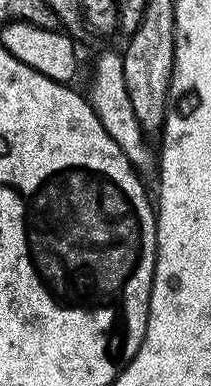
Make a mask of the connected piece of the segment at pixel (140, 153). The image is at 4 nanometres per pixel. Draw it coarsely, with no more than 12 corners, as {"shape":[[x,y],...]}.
{"shape":[[123,56],[95,63],[93,106],[144,187],[159,186],[156,154],[125,89]]}

